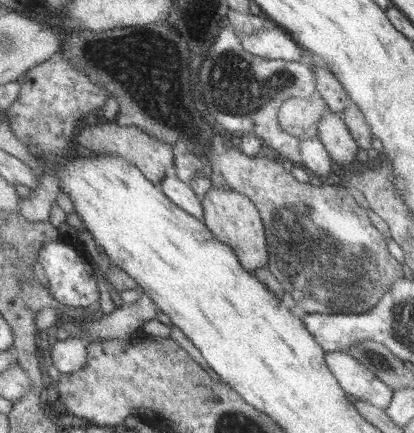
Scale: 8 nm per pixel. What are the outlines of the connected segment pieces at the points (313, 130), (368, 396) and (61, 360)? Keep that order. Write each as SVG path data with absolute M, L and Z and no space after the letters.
M320 95L286 99L278 112L278 123L284 132L298 139L318 137L318 121L329 111Z
M328 352L325 360L339 386L352 400L368 402L380 409L391 404L393 389L349 353Z
M69 337L52 345L53 366L61 374L71 374L82 369L88 361L88 342L84 338Z

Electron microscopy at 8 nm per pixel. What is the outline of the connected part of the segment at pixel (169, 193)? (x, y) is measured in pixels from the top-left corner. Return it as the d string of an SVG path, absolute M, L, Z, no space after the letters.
M166 176L162 178L159 185L162 192L174 203L176 206L182 208L195 216L197 219L204 218L204 209L201 203L201 198L196 195L192 187L185 184L176 176Z

